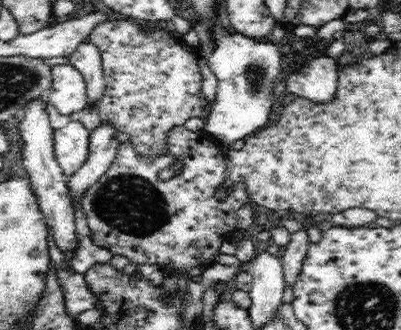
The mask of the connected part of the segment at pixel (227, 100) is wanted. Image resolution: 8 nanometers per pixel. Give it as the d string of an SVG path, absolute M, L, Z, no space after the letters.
M214 19L212 35L214 35L214 51L209 55L210 69L218 78L217 92L210 106L209 115L205 121L204 130L220 143L230 144L248 135L256 134L266 128L272 109L272 91L274 81L283 71L283 57L280 55L275 41L269 39L266 43L258 43L258 39L247 37L246 34L228 32L218 19Z

